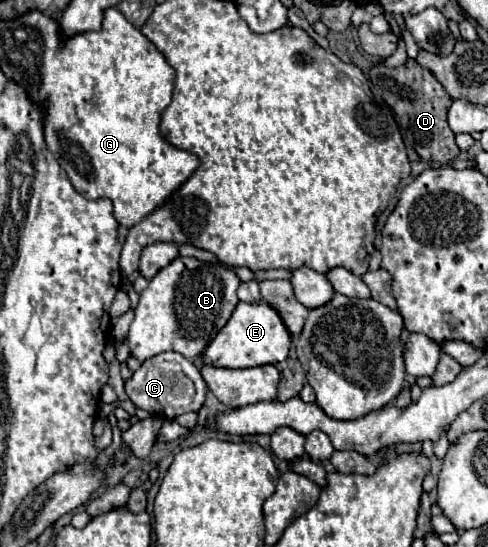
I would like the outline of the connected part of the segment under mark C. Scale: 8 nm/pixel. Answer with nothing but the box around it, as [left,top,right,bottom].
[126,351,206,419]

